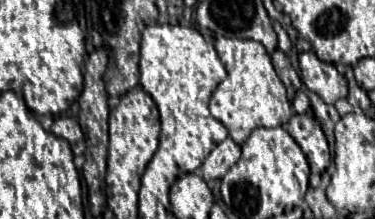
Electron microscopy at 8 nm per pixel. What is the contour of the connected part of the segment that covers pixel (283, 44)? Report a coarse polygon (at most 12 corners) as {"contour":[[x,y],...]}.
{"contour":[[278,22],[274,30],[278,37],[278,47],[288,54],[293,47],[291,39]]}

